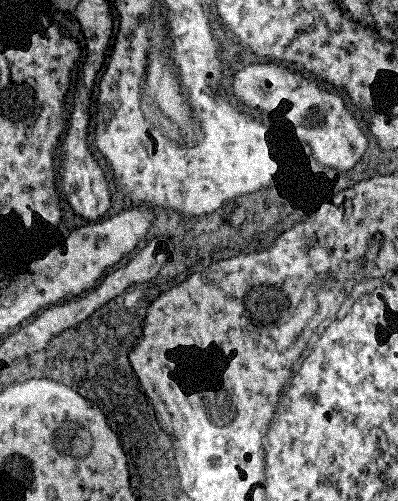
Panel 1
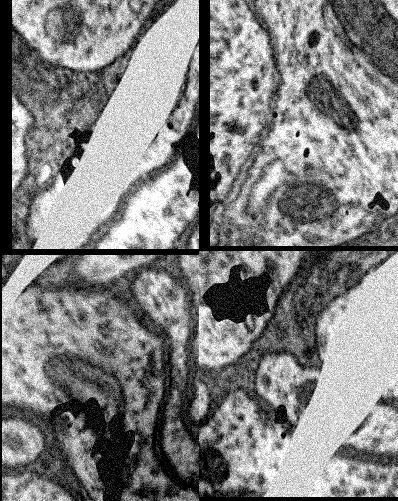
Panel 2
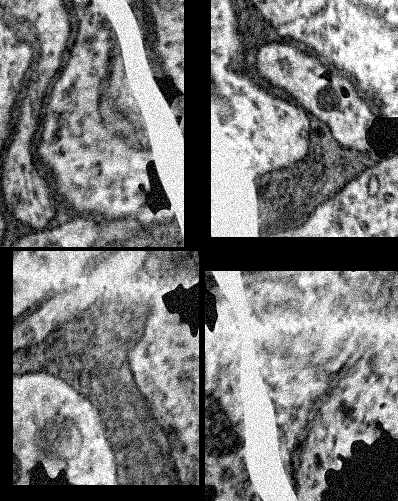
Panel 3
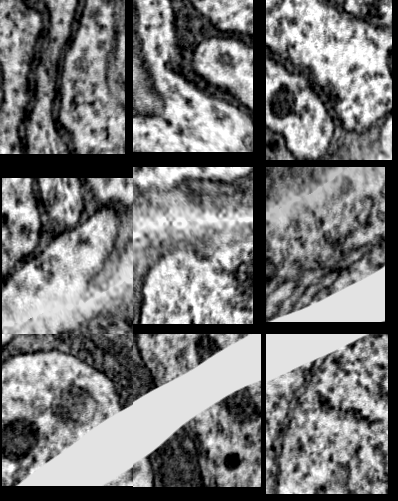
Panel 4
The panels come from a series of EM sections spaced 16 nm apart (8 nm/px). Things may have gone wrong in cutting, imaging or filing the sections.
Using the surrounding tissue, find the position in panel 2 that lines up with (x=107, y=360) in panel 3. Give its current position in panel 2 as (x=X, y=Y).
(x=48, y=106)

